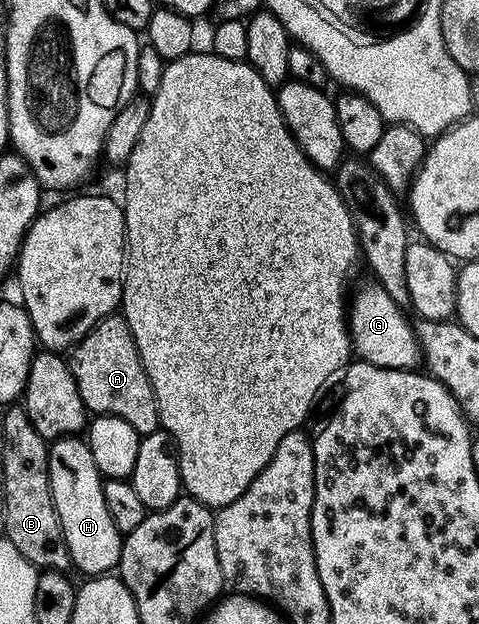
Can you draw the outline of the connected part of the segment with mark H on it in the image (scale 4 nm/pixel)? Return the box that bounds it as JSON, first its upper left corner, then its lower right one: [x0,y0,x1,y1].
[48,437,124,577]

